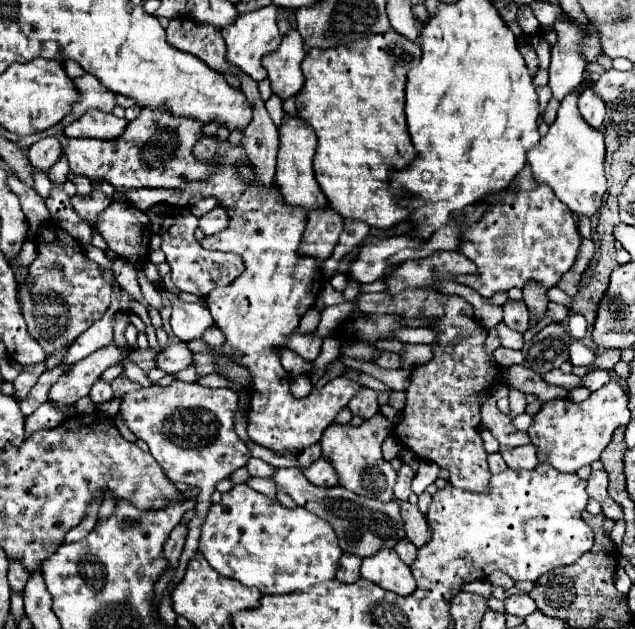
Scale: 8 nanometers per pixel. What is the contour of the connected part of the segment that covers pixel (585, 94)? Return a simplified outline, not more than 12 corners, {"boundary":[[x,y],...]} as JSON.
{"boundary":[[590,87],[580,93],[582,119],[600,129],[606,105]]}

